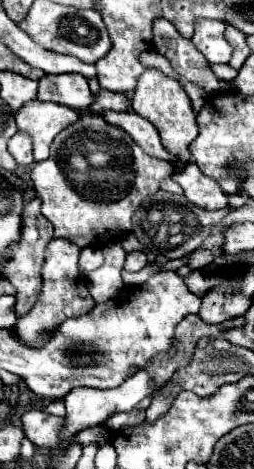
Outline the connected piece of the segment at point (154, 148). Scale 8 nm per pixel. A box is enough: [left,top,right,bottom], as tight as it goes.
[103,111,177,163]

